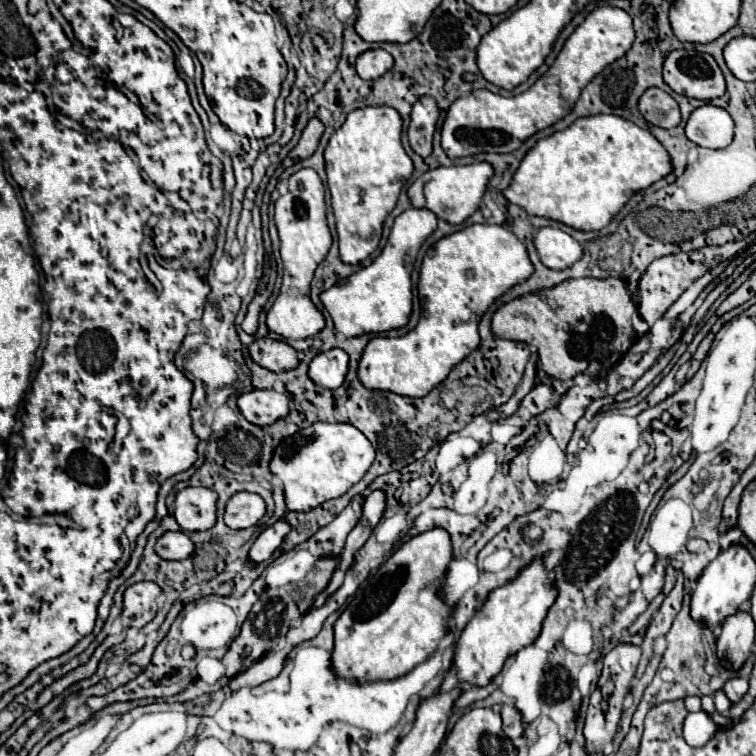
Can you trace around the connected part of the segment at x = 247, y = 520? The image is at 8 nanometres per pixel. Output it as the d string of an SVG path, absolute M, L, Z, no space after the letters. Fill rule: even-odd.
M235 493L225 507L225 525L231 529L253 527L265 515L265 501L255 493Z

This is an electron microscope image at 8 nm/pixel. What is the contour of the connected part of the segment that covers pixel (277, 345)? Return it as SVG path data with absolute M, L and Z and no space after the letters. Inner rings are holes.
M259 337L249 345L249 355L257 365L275 373L295 369L299 365L295 349L289 347L285 341Z

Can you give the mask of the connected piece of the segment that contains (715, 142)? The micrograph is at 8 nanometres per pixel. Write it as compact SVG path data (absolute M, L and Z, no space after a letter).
M701 105L691 113L685 133L699 147L723 149L733 139L733 119L721 107Z

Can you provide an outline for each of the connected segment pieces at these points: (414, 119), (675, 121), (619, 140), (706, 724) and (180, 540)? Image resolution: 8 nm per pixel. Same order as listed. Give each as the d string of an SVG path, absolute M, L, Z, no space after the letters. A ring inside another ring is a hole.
M419 97L411 111L411 123L407 129L407 137L409 137L413 151L419 153L421 157L431 155L433 151L433 133L435 133L437 117L439 117L439 107L435 99Z
M649 87L639 99L639 111L647 123L663 129L677 127L681 123L681 113L677 101L659 87Z
M589 115L573 121L563 131L539 139L537 145L523 157L511 185L503 191L503 195L511 203L523 207L527 215L549 217L579 231L597 231L609 225L613 215L619 213L635 191L649 187L667 173L671 173L669 153L647 129L641 129L617 115Z
M703 709L697 711L697 713L687 715L685 725L683 725L683 737L685 737L685 741L687 741L689 745L693 745L693 747L705 745L705 743L713 737L715 731L717 731L715 721L713 721L711 715L705 713Z
M167 531L157 539L155 551L161 559L169 559L169 561L187 559L193 553L193 541L183 531Z

